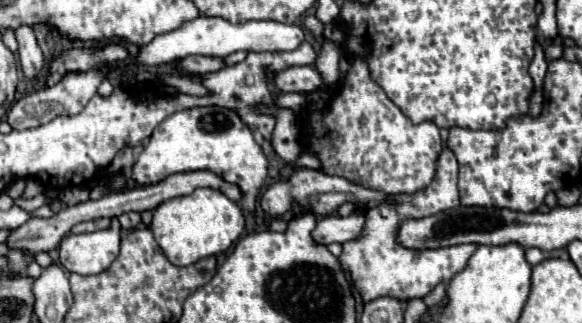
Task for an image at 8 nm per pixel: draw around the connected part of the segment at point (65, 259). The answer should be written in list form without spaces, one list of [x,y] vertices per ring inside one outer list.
[[[114,220],[108,230],[64,236],[60,242],[60,264],[68,272],[76,272],[82,276],[100,274],[112,264],[112,260],[116,260],[118,252],[120,252],[120,224]]]

